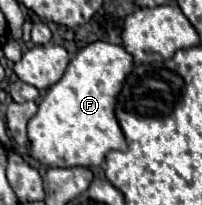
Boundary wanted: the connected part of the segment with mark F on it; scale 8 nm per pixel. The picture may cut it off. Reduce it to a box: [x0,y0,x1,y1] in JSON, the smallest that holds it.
[29,41,133,167]

